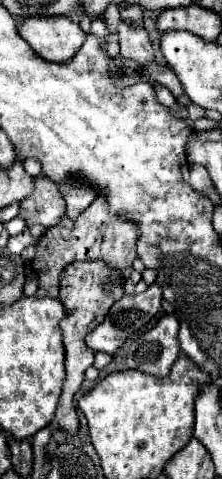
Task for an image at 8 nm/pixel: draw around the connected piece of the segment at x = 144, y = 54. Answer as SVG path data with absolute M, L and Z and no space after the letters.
M120 20L120 24L118 24L118 44L120 44L120 56L136 60L140 66L154 60L150 36L144 30L144 26L132 26L130 22Z

